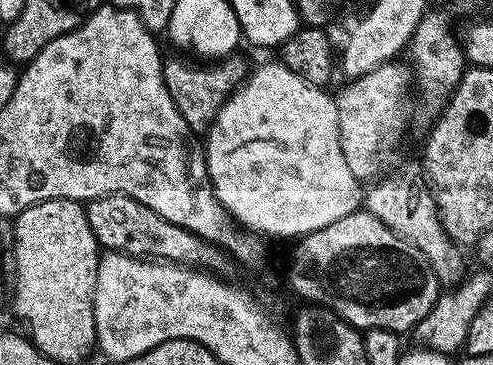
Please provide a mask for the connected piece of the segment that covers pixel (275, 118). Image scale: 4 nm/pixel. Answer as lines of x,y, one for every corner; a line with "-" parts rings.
278,59
268,62
267,65
256,66
251,71
250,78
245,81
246,78
226,98
204,137
206,170
210,176
216,199
226,208
227,213
243,230
249,231
251,234
263,235
262,233
267,233
270,237
301,239
307,233
315,233
336,223
336,219
344,219
344,215
359,212
364,201
364,189
356,179
356,175
352,175
352,170
348,168
348,159
344,159
344,151
340,143
340,127
338,126
338,105
335,98
331,94
329,97
325,88
309,85
304,79
300,79
300,75
296,75
296,71
292,71

